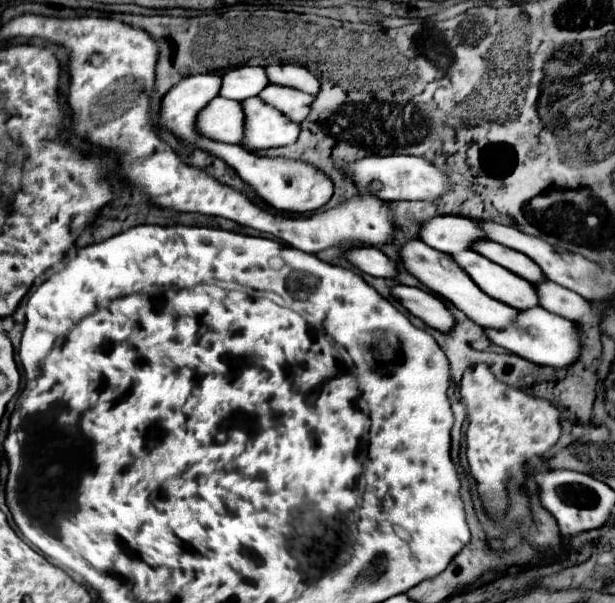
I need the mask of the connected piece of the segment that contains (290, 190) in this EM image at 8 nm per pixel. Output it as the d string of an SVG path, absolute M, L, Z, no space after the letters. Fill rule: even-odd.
M257 157L257 161L265 161L265 177L261 177L261 181L243 183L247 183L265 203L269 203L279 213L313 213L321 209L333 195L331 179L305 161L289 157Z

